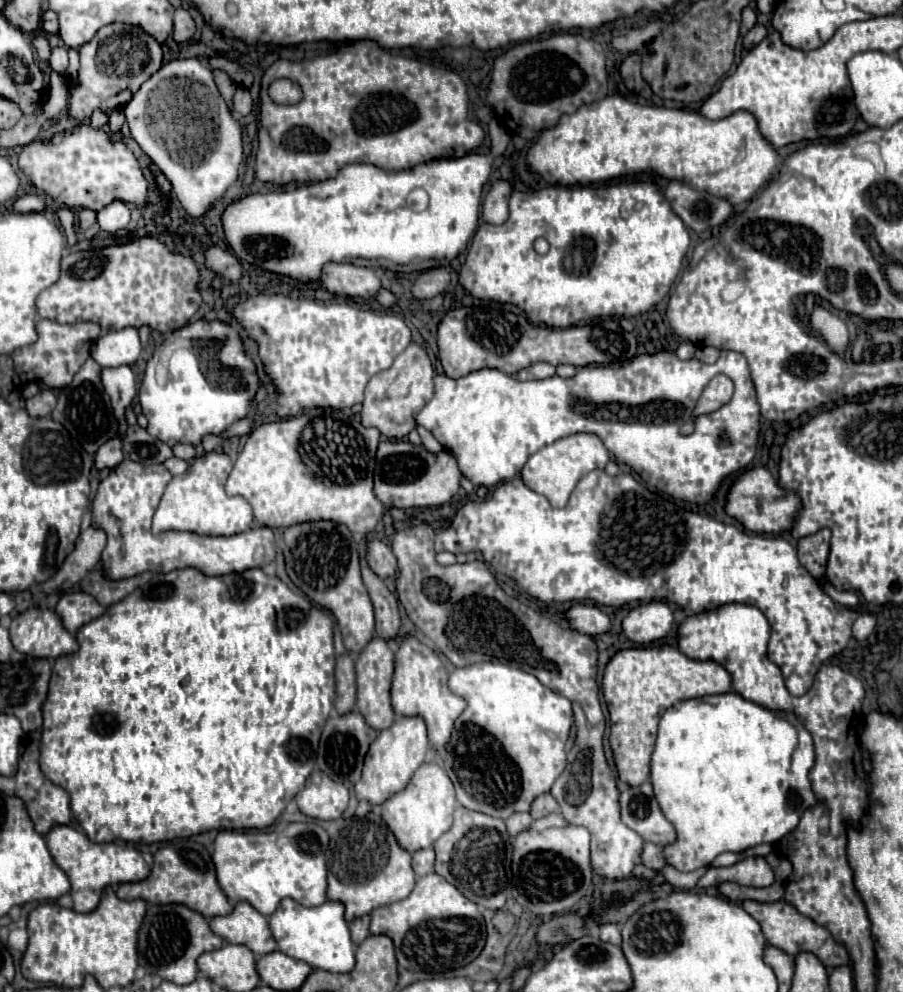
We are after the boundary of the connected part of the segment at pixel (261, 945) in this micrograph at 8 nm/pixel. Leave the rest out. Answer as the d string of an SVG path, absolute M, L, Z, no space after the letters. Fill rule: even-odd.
M238 902L228 916L214 916L210 920L214 934L230 944L246 944L256 956L276 950L276 942L268 928L268 918L254 910L248 902Z

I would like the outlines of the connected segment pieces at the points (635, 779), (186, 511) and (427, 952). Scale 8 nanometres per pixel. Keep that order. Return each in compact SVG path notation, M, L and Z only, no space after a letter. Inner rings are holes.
M674 646L628 648L616 652L604 668L602 694L610 714L610 748L618 778L630 786L642 784L650 776L650 754L654 750L656 728L662 710L678 700L732 690L730 674L716 662L698 662L684 656Z
M206 452L202 456L196 456L184 474L170 480L154 514L152 532L160 534L166 530L178 530L194 532L200 536L232 536L248 530L254 520L250 504L238 494L224 492L230 468L232 460L224 452Z
M438 874L418 878L408 898L376 908L370 920L370 934L392 938L396 960L402 970L430 974L444 974L470 964L482 952L486 940L484 918L478 906L466 900Z

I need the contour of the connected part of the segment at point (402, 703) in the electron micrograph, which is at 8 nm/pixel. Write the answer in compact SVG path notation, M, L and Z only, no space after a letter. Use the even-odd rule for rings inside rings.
M416 636L404 638L396 654L396 670L392 680L392 708L398 716L422 716L428 728L430 746L438 752L446 746L446 740L450 740L454 722L466 708L466 700L456 696L448 688L448 672L438 654L432 648L424 646Z

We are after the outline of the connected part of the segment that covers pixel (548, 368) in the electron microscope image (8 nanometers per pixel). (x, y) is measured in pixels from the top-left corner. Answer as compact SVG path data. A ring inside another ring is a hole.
M538 362L538 364L532 364L530 368L524 368L522 372L518 372L518 378L520 380L540 380L540 378L550 378L554 374L556 374L556 366Z

